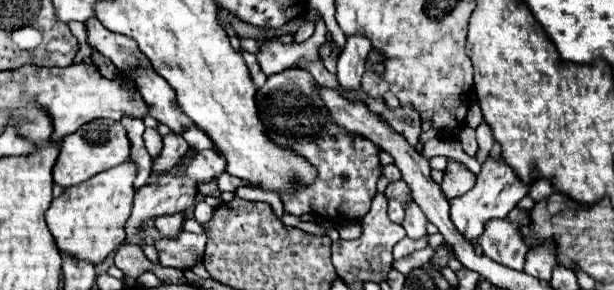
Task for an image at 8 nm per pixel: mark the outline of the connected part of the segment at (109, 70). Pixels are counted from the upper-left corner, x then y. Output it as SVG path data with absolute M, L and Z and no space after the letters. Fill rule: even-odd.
M94 51L94 53L92 53L92 59L94 59L94 63L98 65L98 69L100 69L102 75L106 75L106 77L110 77L110 79L116 77L116 71L118 71L118 69L116 69L110 61L106 61L106 57L102 57L102 55L98 55L98 51Z

